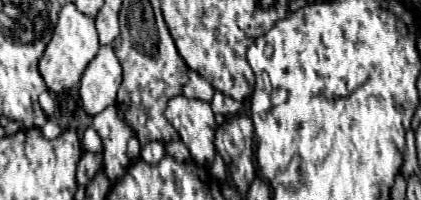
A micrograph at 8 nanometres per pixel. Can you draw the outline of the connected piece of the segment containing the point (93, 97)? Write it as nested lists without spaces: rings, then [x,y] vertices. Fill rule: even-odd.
[[[101,46],[99,54],[89,62],[87,70],[81,76],[81,102],[87,114],[95,116],[107,106],[115,104],[117,90],[121,86],[121,64],[113,54],[111,46]]]

